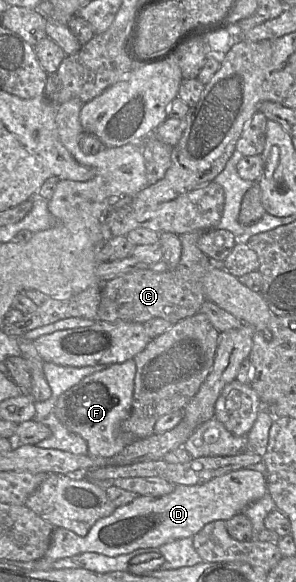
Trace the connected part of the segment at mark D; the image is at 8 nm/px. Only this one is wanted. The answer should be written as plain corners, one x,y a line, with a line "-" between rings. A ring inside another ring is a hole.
239,469
202,484
177,484
171,493
163,496
139,495
129,504
117,507
111,515
97,520
85,536
65,528
55,528
50,546
42,559
54,562
85,552
117,556
139,548
159,548
177,539
193,537
209,522
227,521
243,513
245,508
266,494
267,481
262,473

